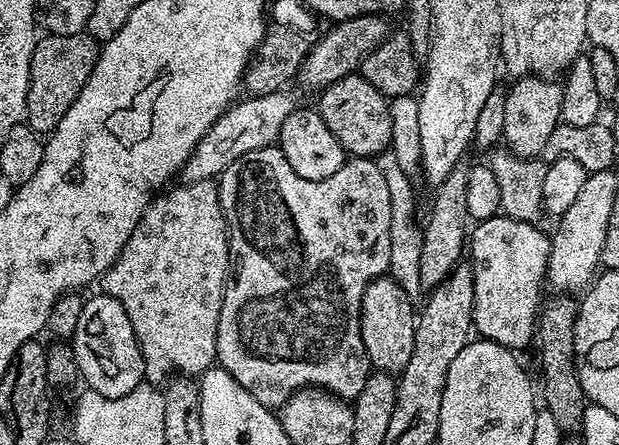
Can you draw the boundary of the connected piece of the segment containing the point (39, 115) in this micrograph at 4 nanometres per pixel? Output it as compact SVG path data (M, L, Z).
M88 33L79 35L50 35L38 38L31 57L31 73L27 89L25 119L38 133L51 133L63 121L63 113L75 105L75 97L87 85L87 77L97 64L99 44Z

